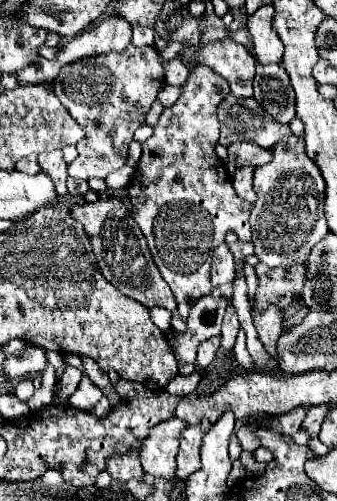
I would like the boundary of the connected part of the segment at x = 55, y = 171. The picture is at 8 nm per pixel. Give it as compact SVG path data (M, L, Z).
M52 151L46 153L46 157L38 157L42 169L52 177L54 185L56 185L56 193L60 197L68 195L68 187L66 187L66 179L68 179L68 165L62 159L62 151Z

